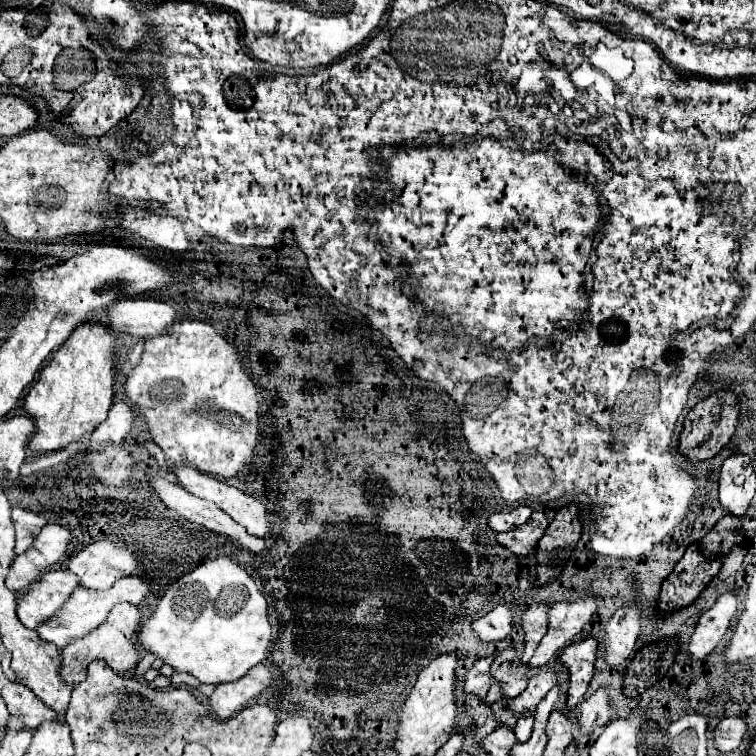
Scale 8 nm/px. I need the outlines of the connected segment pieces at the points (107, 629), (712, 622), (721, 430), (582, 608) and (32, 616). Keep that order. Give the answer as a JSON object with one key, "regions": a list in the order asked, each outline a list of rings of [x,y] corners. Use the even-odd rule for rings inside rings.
{"regions":[[[[117,604],[101,626],[97,626],[85,638],[75,638],[73,642],[69,642],[63,650],[63,664],[61,664],[61,676],[65,678],[65,682],[81,682],[87,676],[87,666],[93,660],[105,660],[109,668],[115,670],[117,674],[123,674],[125,670],[135,668],[139,662],[139,650],[137,650],[139,618],[141,618],[141,612],[137,606]]],[[[725,592],[717,600],[717,604],[699,618],[687,646],[689,660],[705,660],[715,650],[715,646],[727,632],[735,612],[737,612],[737,598],[733,592]]],[[[719,392],[711,394],[709,398],[695,404],[695,408],[685,416],[685,426],[679,436],[679,452],[691,462],[701,462],[707,458],[713,458],[719,454],[719,450],[729,442],[729,438],[735,432],[735,424],[739,418],[739,406],[735,406],[735,396],[731,392]],[[709,400],[709,406],[707,406]]],[[[585,596],[575,602],[555,602],[549,608],[547,634],[537,646],[527,666],[535,668],[535,666],[549,664],[555,652],[563,650],[565,646],[573,644],[579,638],[579,634],[583,632],[583,626],[589,622],[595,610],[597,610],[595,596]]],[[[69,570],[47,572],[33,582],[23,598],[17,600],[17,618],[27,628],[37,628],[49,616],[53,616],[65,598],[77,588],[77,578]]]]}

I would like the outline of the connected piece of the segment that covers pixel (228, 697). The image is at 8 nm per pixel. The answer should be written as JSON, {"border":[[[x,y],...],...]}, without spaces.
{"border":[[[265,664],[253,666],[245,678],[239,678],[235,682],[217,684],[215,692],[209,696],[209,708],[219,720],[231,718],[235,712],[245,708],[245,704],[255,698],[259,692],[263,692],[271,682],[269,668]]]}

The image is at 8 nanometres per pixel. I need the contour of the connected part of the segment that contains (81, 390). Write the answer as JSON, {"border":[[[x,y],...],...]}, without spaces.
{"border":[[[81,324],[65,340],[65,344],[51,356],[49,364],[41,370],[37,382],[25,396],[23,410],[35,420],[35,434],[31,436],[29,450],[45,454],[67,448],[79,442],[85,434],[93,432],[105,418],[113,404],[113,354],[115,354],[115,334],[101,324]]]}

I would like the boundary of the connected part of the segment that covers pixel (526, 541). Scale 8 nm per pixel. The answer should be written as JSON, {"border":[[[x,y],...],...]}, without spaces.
{"border":[[[535,510],[531,514],[531,518],[519,526],[517,530],[509,530],[509,532],[501,532],[495,536],[495,540],[505,546],[509,552],[513,552],[519,558],[527,558],[535,552],[535,546],[539,542],[539,538],[543,536],[545,528],[547,528],[547,518],[543,512]]]}

